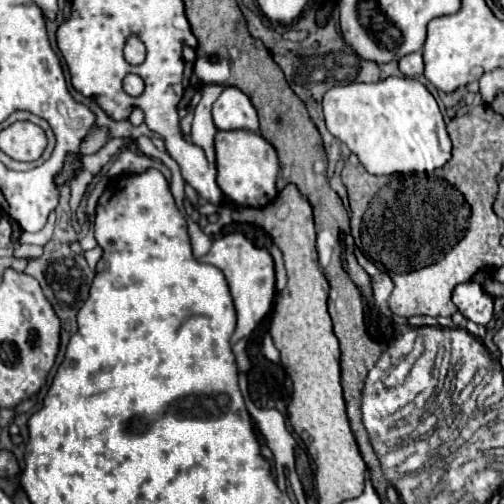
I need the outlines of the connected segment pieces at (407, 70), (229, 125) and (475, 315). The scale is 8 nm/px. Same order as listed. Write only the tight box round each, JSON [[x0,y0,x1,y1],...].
[[400,53,424,77],[212,87,258,131],[452,281,494,325]]

